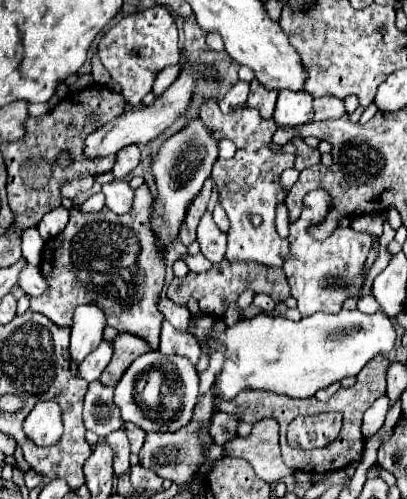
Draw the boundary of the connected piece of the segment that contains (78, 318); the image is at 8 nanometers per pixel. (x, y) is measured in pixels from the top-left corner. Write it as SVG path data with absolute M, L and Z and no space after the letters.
M95 304L77 306L73 314L71 326L71 358L81 362L87 354L91 354L103 340L103 330L107 326L107 318L103 310Z

